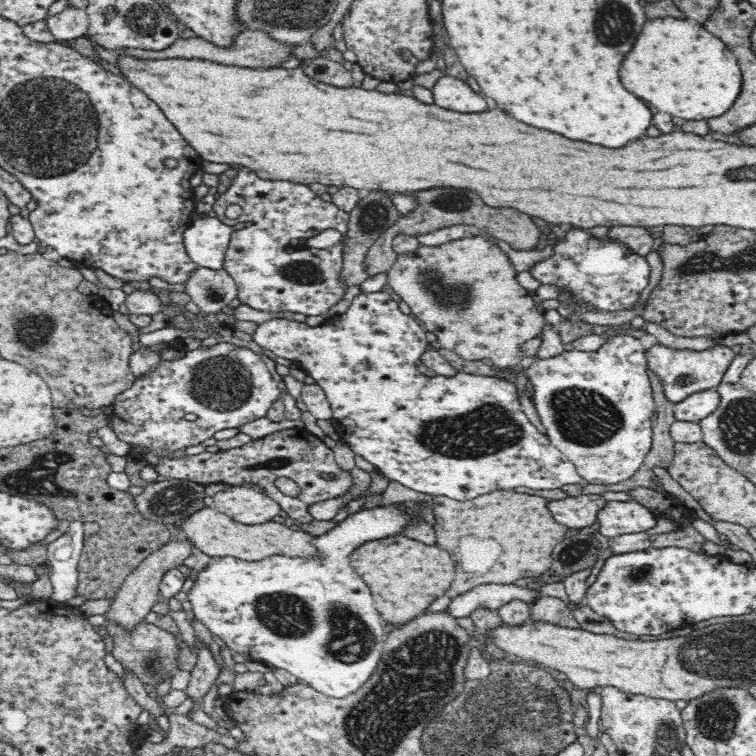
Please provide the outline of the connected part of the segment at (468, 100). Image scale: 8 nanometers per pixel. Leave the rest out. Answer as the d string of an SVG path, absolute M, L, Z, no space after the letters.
M442 76L431 90L434 94L434 104L442 106L444 110L454 110L454 112L462 112L462 114L486 110L486 100L482 96L478 96L462 80Z

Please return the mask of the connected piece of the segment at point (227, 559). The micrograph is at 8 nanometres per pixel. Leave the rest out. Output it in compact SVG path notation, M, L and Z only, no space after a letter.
M392 505L360 510L339 522L328 534L314 538L314 547L322 553L319 559L272 555L258 561L246 561L233 556L214 557L208 566L196 572L193 585L186 592L194 619L221 638L230 652L238 652L270 668L284 668L314 690L326 696L344 698L356 692L376 670L387 635L387 627L372 604L368 586L358 576L348 576L348 558L366 542L403 535L410 517L403 516Z

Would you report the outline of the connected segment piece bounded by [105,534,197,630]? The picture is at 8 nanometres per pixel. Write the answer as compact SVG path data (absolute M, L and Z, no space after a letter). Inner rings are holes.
M180 534L180 539L175 539L173 536L172 542L164 544L150 556L146 556L144 560L140 560L140 564L126 576L124 582L119 586L118 594L115 594L114 602L110 611L105 615L108 622L116 621L126 630L130 630L134 624L142 623L143 619L151 612L151 608L157 604L157 598L160 597L158 584L164 576L164 572L168 572L170 568L176 568L182 564L190 555L196 554L196 548L188 541L188 538ZM182 538L182 539L181 539Z

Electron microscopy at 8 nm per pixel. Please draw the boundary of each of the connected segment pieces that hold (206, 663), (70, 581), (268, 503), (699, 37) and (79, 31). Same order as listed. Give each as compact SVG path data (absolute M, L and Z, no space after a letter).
M208 647L197 651L198 660L196 666L191 670L191 679L185 688L185 693L191 698L193 706L190 709L191 713L194 709L200 709L200 702L210 688L214 686L218 674L220 674L220 667L216 663L214 656L210 653Z
M72 522L60 538L48 545L49 581L53 587L50 598L54 601L66 603L78 596L78 563L84 542L82 522Z
M231 486L213 498L217 512L242 525L262 525L272 521L281 511L272 498L249 487Z
M672 17L654 18L644 24L634 50L624 60L620 76L626 78L626 80L620 80L622 86L630 90L634 96L650 102L660 112L666 112L684 120L702 120L702 118L724 114L738 98L742 86L742 73L738 60L723 40L706 31L702 24L693 19L681 20Z
M70 5L60 14L50 14L46 18L46 25L55 39L74 40L87 36L89 19L85 10Z

